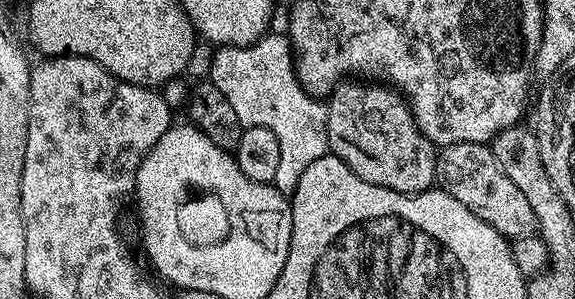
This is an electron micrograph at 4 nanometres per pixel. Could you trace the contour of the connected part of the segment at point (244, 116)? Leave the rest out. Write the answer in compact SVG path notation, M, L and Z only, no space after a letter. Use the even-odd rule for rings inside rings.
M266 34L255 44L220 46L213 57L208 80L231 99L242 126L267 127L279 139L281 158L276 184L296 186L297 181L329 148L329 111L324 100L304 89L297 78L295 51L286 34Z

